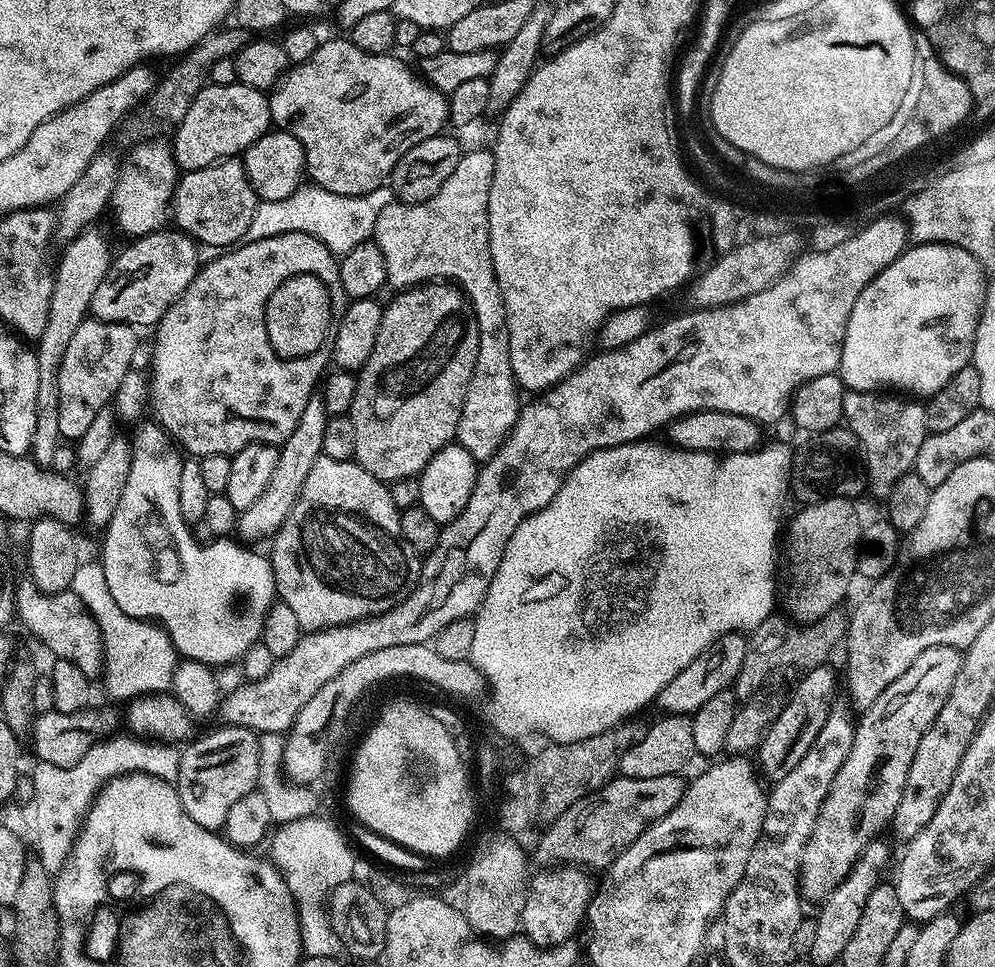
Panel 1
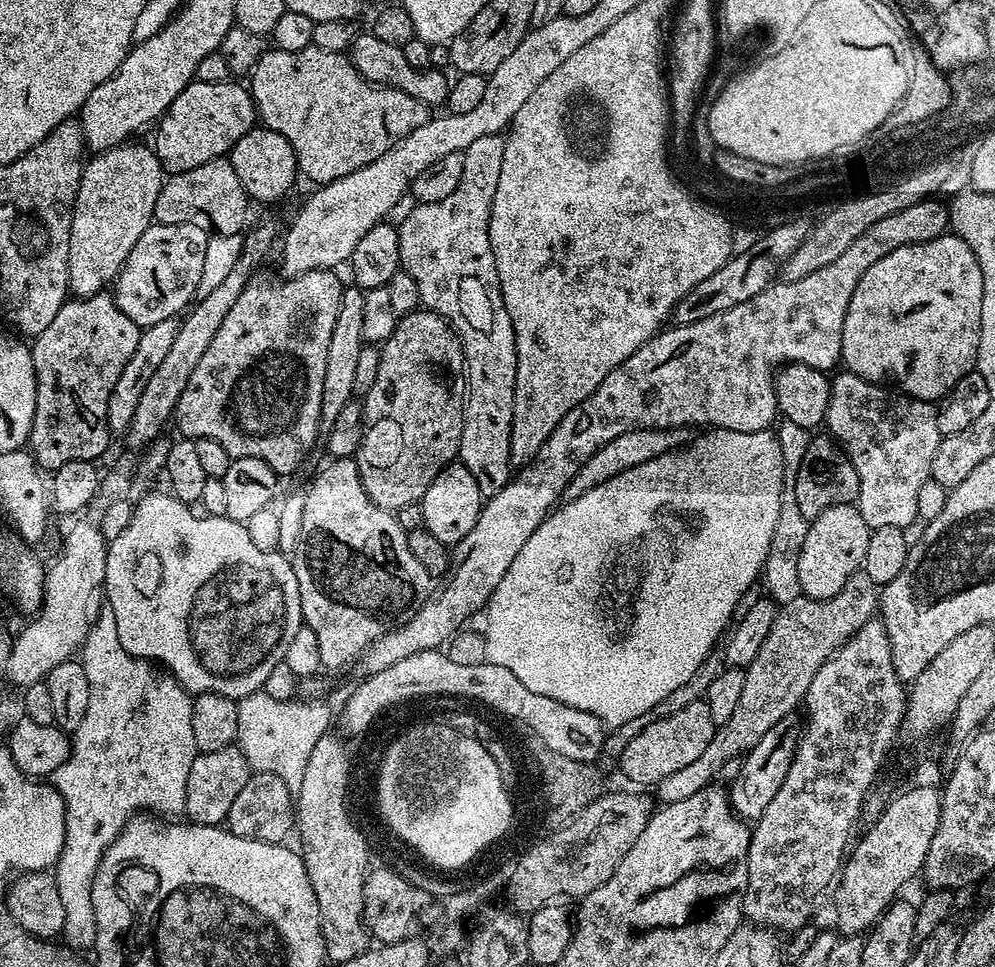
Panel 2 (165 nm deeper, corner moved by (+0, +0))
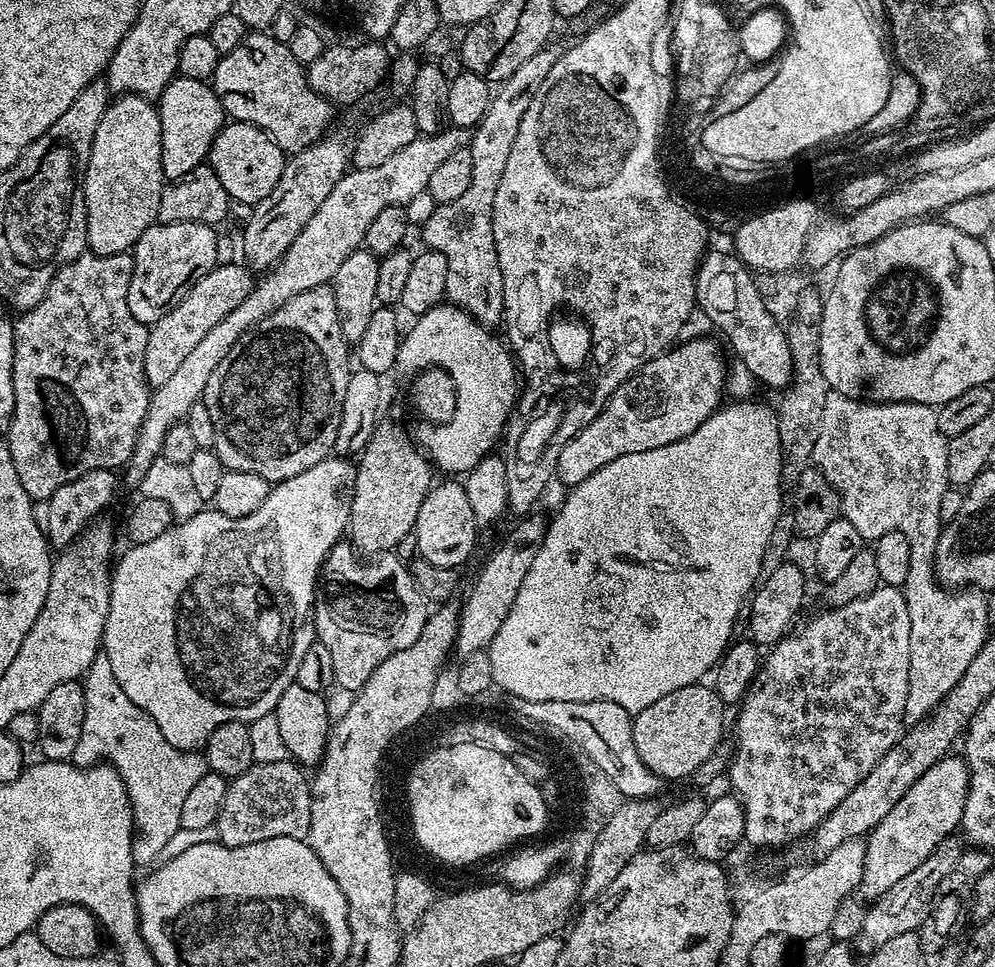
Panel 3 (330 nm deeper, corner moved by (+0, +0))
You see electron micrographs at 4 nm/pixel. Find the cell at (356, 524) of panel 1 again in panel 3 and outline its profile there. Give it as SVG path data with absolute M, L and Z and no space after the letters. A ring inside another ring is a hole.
M341 542L333 546L332 549L328 552L328 557L324 559L324 567L321 571L320 578L319 578L319 584L318 584L318 595L316 598L316 603L314 605L314 636L315 639L322 645L326 646L326 650L330 650L330 659L333 662L334 665L334 678L336 679L335 687L337 689L339 688L345 688L346 691L348 691L348 694L355 694L360 691L360 687L364 685L366 682L366 678L370 678L370 674L374 674L374 670L378 670L378 666L382 666L382 662L386 662L386 658L390 658L390 654L394 654L398 650L406 650L410 646L414 646L414 642L418 642L418 638L422 634L422 630L426 626L426 622L428 621L429 615L430 615L430 604L429 601L424 599L424 595L420 593L418 590L418 586L414 582L414 578L412 577L412 570L411 567L405 561L399 560L398 557L395 556L395 554L381 554L375 559L373 559L371 562L364 562L368 564L360 564L361 557L358 555L355 548L352 547L351 543L348 542Z

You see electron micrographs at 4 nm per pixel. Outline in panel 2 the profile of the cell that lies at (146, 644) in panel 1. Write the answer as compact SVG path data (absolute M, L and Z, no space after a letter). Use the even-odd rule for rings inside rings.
M104 606L96 613L96 621L82 645L82 663L89 682L90 706L86 706L82 726L78 726L71 737L71 754L50 777L52 787L64 803L64 845L54 865L54 881L64 911L62 940L72 950L91 949L96 943L90 889L102 854L112 845L127 820L141 810L151 810L164 818L176 818L184 812L186 778L190 778L190 766L198 755L194 730L190 726L193 697L184 691L171 672L153 661L131 656L124 649L118 638L114 610Z

